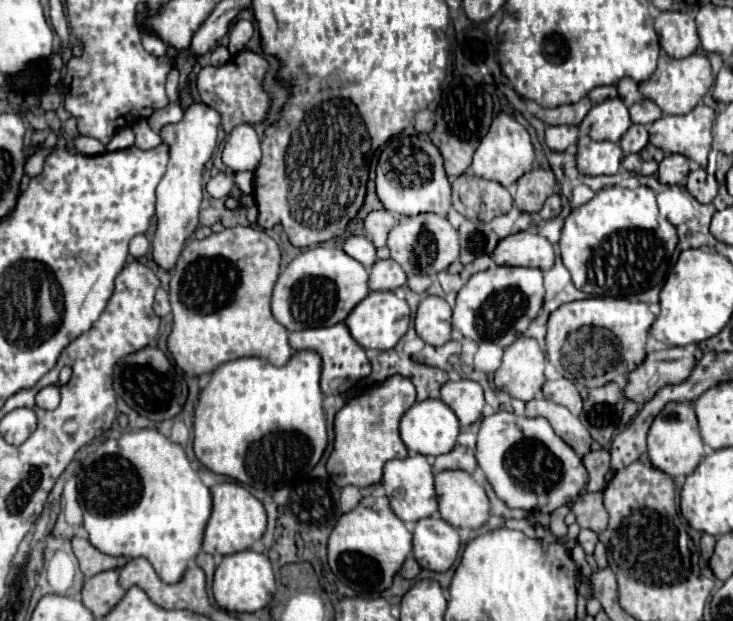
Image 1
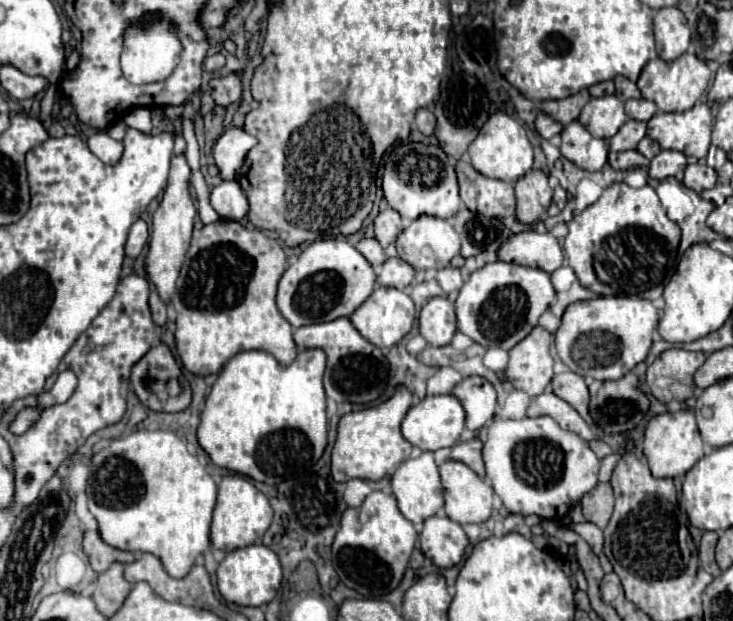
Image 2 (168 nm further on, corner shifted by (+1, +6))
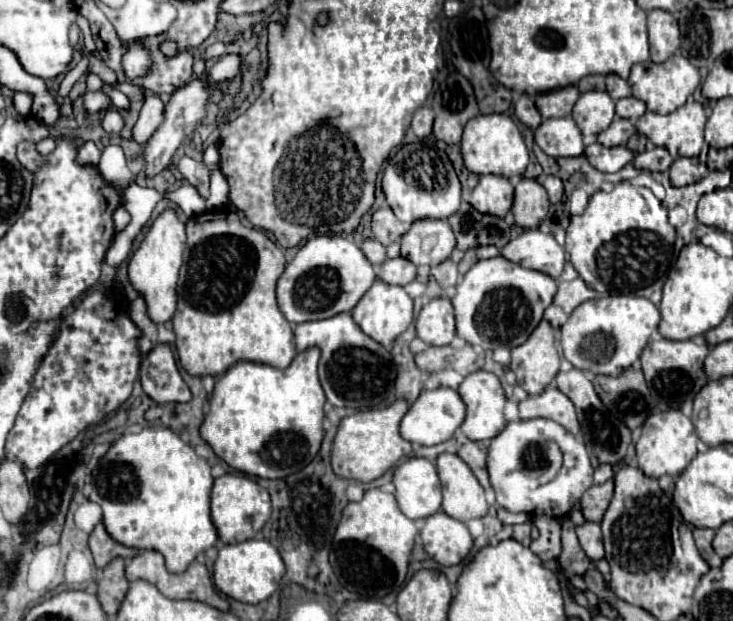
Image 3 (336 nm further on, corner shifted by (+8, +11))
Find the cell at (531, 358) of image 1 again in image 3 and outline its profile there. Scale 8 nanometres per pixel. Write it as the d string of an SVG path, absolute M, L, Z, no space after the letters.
M541 321L527 343L511 349L511 371L529 395L539 395L559 373L559 353L555 349L555 329Z

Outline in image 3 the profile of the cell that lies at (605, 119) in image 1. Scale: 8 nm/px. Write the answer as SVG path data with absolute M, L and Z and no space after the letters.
M605 91L583 93L575 103L571 117L585 137L599 135L615 117L615 101Z

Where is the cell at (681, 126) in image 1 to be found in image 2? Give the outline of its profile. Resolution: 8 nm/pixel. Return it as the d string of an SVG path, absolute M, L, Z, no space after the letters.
M696 102L684 112L658 112L648 120L648 136L660 144L660 148L680 150L686 156L704 160L710 148L712 112L708 104Z

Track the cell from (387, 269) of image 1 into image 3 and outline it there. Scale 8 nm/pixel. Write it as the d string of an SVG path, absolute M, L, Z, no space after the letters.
M405 257L387 259L381 265L379 275L389 285L407 285L407 283L411 283L417 277L417 267L411 261L407 261Z

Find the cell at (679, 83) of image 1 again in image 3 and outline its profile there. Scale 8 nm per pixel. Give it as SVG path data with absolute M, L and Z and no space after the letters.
M673 55L665 63L653 63L653 61L637 63L631 69L631 75L627 79L627 83L633 89L633 97L639 97L647 105L647 111L653 111L659 115L673 113L675 109L685 105L687 97L697 89L699 81L701 81L701 75L697 67L693 67L683 55Z

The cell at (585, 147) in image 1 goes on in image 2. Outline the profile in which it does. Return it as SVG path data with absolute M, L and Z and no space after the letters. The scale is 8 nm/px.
M572 122L562 130L562 156L570 158L578 168L598 172L608 162L608 142L594 138L582 128L580 122Z

